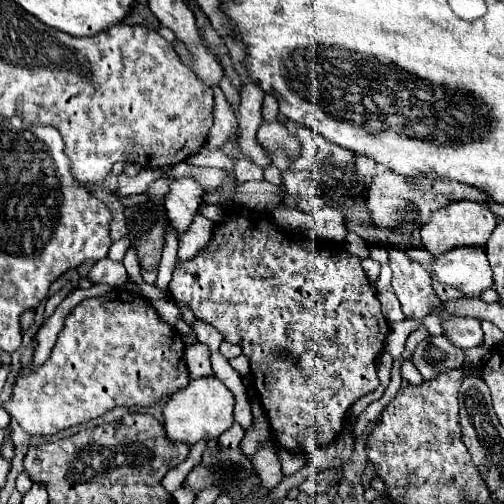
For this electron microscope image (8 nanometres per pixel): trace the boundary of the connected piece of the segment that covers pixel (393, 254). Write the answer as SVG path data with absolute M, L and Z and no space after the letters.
M390 251L390 267L394 271L392 287L408 319L422 319L442 305L432 289L430 273L406 251Z

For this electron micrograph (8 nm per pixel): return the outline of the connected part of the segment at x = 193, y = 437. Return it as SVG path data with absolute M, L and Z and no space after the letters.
M212 375L212 377L192 379L182 391L172 395L164 405L166 435L172 441L184 441L188 445L194 445L210 437L216 439L234 423L232 411L234 411L234 395L218 377Z

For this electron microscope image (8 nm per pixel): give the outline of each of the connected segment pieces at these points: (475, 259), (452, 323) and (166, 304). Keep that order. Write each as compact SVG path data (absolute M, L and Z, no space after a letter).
M462 245L436 255L432 259L432 273L440 283L452 285L468 297L478 297L484 289L494 287L486 253L474 245Z
M446 317L442 321L448 341L460 349L470 349L482 345L482 327L478 319L472 317Z
M161 299L150 303L161 319L172 327L175 327L177 321L183 318L179 308L172 300Z

